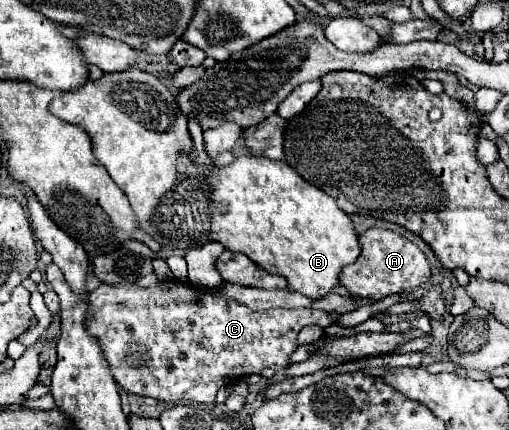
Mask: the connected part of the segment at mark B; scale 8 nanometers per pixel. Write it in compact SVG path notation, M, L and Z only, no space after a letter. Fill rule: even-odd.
M127 68L127 70L121 70L121 72L107 72L103 74L103 78L95 80L95 82L87 82L83 86L79 86L77 90L69 90L65 92L61 98L55 98L51 104L49 104L49 112L55 114L57 118L69 122L69 124L77 124L81 126L81 130L85 130L91 138L91 144L93 144L93 154L95 158L107 168L109 176L115 180L115 184L125 192L125 196L129 198L131 202L131 208L135 212L135 218L137 218L137 224L143 232L147 232L151 238L155 238L163 248L179 248L179 250L191 250L191 248L197 248L205 242L211 242L211 240L217 240L221 242L227 250L233 250L233 252L243 252L247 254L257 266L261 266L263 270L271 272L271 274L279 274L279 276L285 276L289 286L287 290L291 292L299 292L307 298L313 298L313 300L319 300L323 298L325 294L329 294L335 286L339 286L339 274L343 270L343 266L355 262L361 254L361 246L359 246L359 236L355 234L355 226L351 222L351 218L337 208L335 200L331 196L327 196L325 192L321 192L319 188L315 188L313 184L305 182L291 166L287 166L283 160L279 162L273 162L273 160L267 160L263 156L241 156L237 158L231 166L225 166L225 168L215 168L213 172L207 170L207 168L201 168L197 166L193 160L191 160L191 136L189 136L189 130L187 130L187 120L185 116L179 112L179 106L175 102L175 96L165 88L165 84L153 76L153 74L147 74L147 72L141 72L137 68Z

